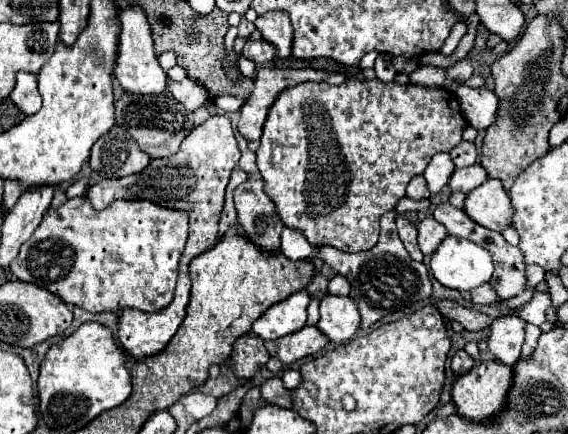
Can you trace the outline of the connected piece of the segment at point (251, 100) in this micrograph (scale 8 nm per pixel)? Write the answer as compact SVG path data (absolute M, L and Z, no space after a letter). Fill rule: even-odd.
M262 67L258 69L256 73L256 79L254 79L254 91L250 93L250 97L246 99L246 103L242 105L240 109L240 123L238 123L238 131L244 139L248 141L254 141L254 139L260 139L262 135L262 125L266 121L266 115L268 115L268 109L270 105L274 103L274 99L278 97L280 91L284 91L286 87L292 87L300 81L326 81L326 83L332 83L332 85L342 85L344 83L344 75L342 73L326 73L326 71L314 71L314 69L268 69L268 67Z

